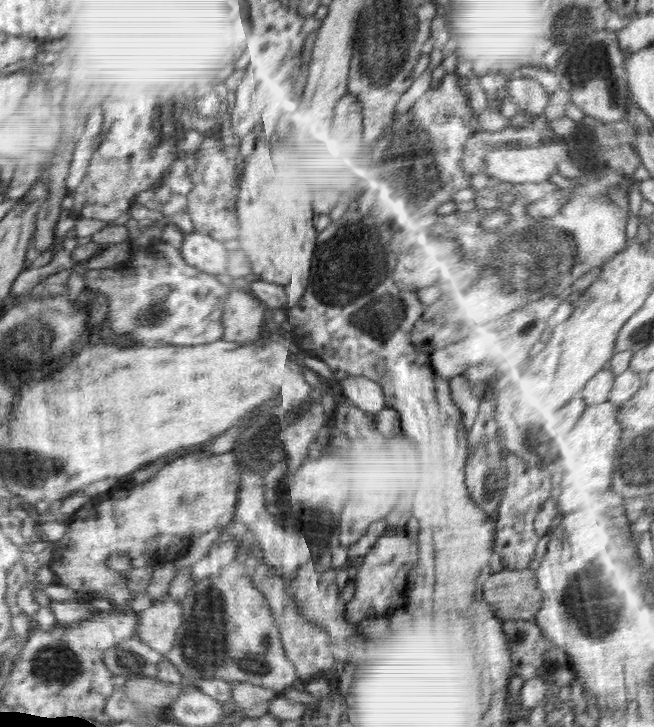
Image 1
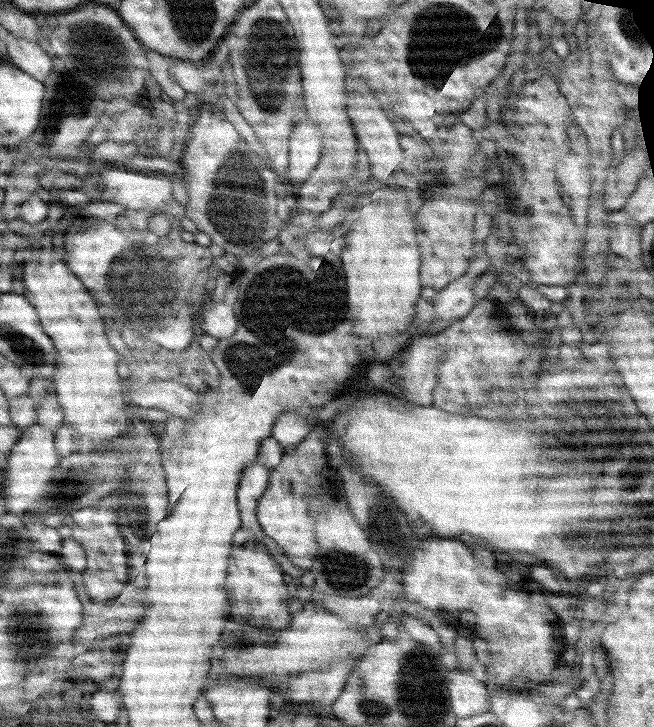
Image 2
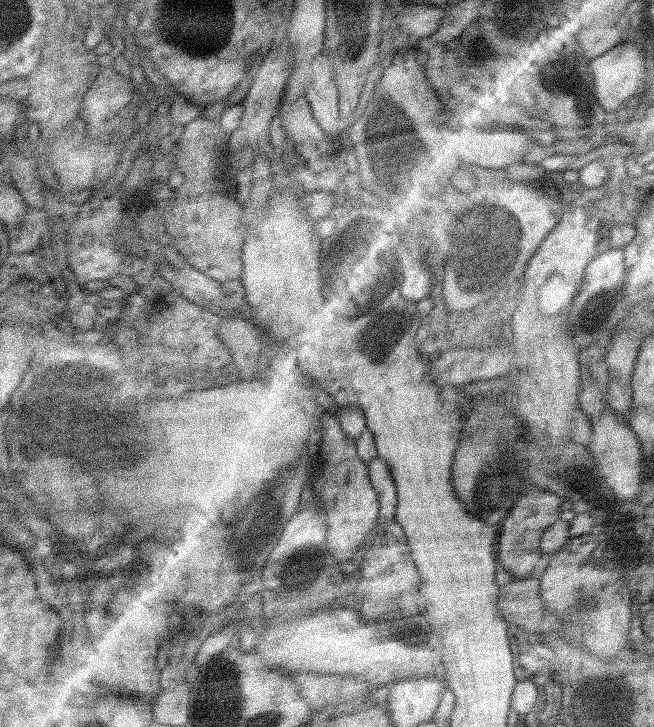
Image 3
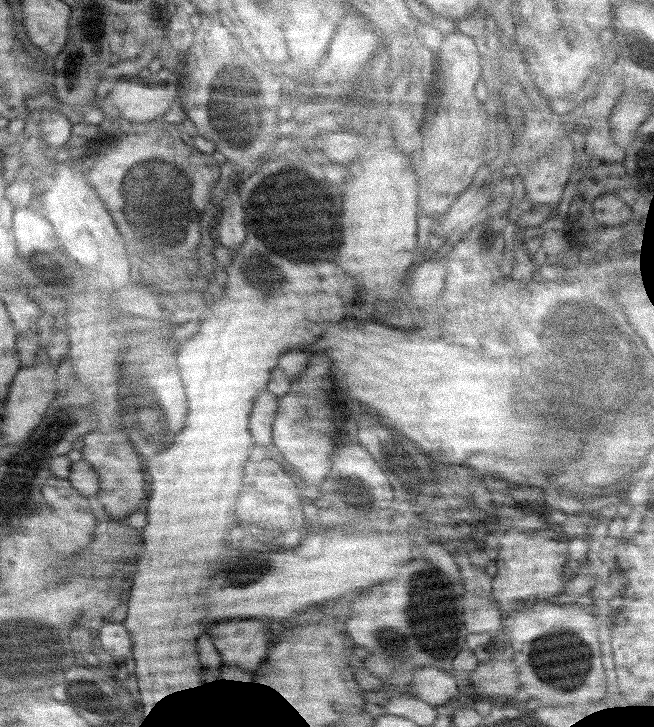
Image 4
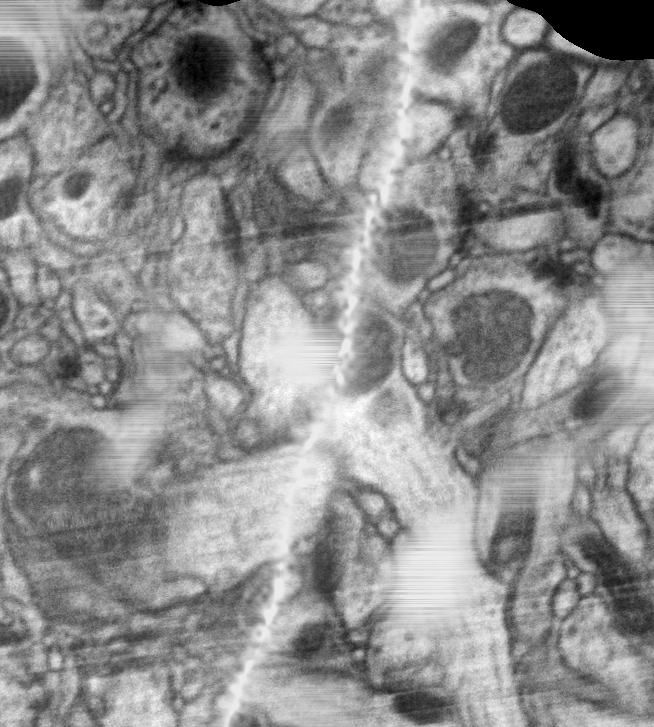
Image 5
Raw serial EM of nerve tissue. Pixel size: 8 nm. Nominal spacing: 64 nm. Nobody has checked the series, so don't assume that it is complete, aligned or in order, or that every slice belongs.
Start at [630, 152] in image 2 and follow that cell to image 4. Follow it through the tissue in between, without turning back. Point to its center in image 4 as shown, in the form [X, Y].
[601, 105]

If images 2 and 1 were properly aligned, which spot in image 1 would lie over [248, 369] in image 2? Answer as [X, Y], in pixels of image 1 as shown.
[385, 320]

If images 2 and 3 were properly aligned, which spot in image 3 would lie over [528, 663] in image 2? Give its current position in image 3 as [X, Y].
[118, 665]

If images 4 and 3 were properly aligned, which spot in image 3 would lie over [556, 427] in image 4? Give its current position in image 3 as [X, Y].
[123, 469]

